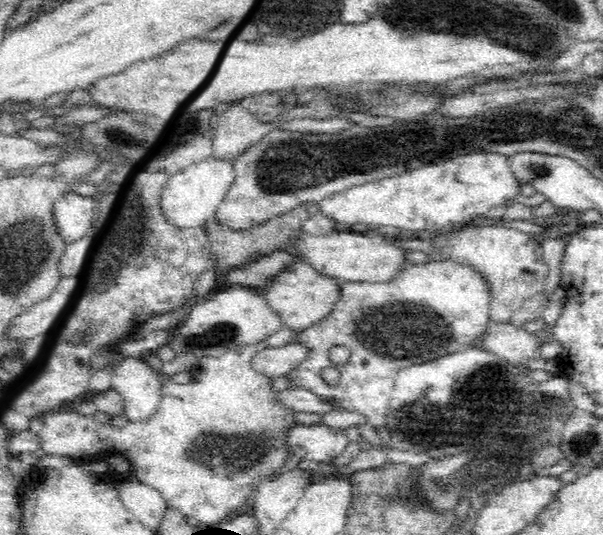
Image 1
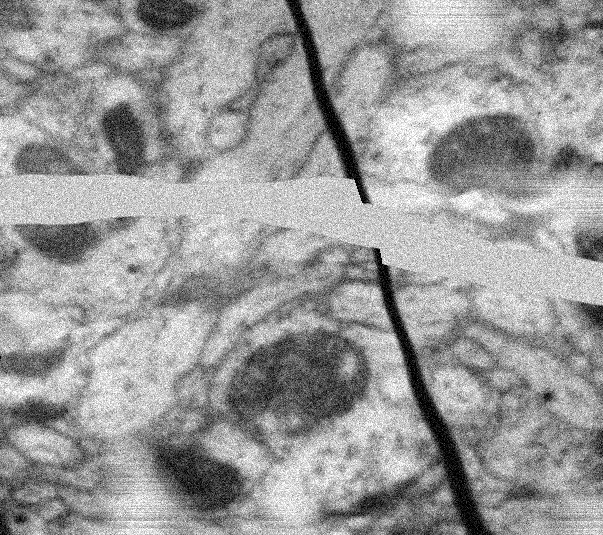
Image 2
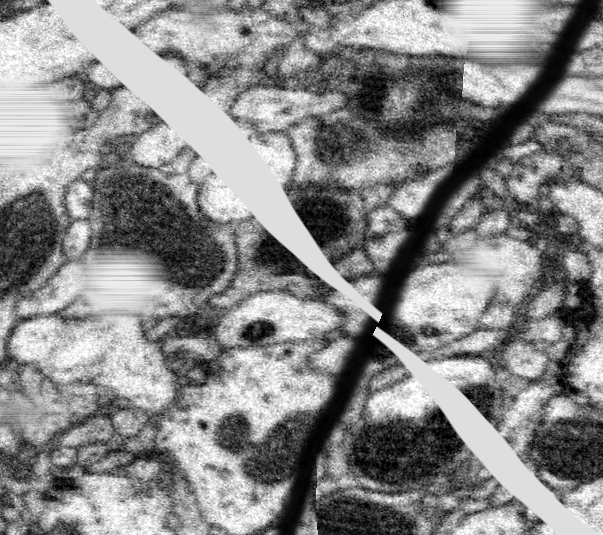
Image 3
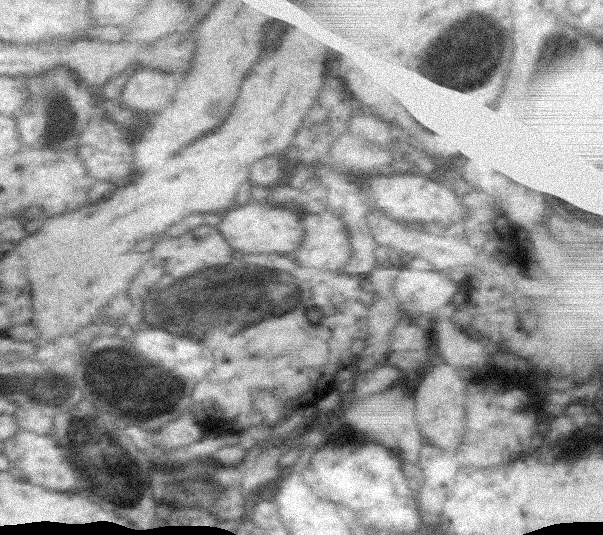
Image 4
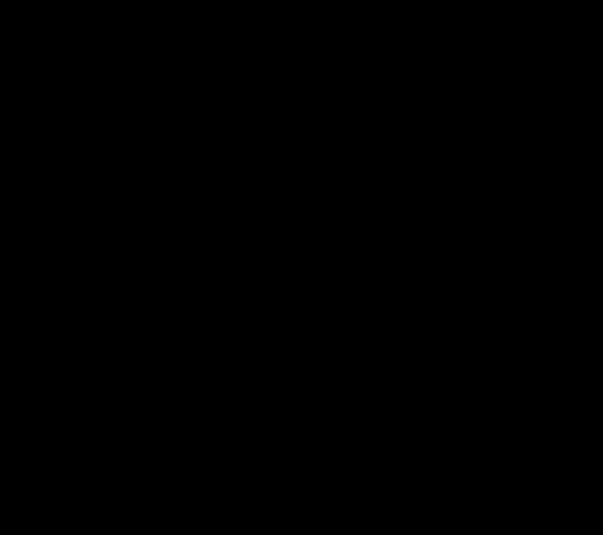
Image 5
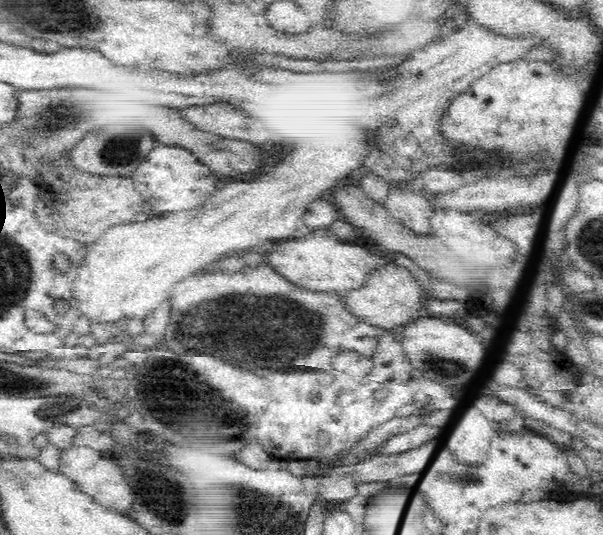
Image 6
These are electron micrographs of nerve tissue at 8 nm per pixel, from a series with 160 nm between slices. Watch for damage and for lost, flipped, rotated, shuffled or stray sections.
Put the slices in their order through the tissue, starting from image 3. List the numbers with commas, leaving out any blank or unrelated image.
3, 1, 6, 4, 2

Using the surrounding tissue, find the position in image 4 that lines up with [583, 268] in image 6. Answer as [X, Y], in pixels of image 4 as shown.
[551, 211]

